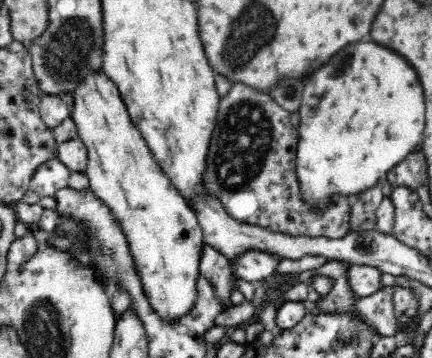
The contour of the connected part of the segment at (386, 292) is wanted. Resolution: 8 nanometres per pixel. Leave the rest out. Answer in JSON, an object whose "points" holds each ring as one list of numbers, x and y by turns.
{"points":[[395,286,382,287,380,291,353,302,353,308,375,327,377,336,396,335,398,319,392,302,394,289]]}

